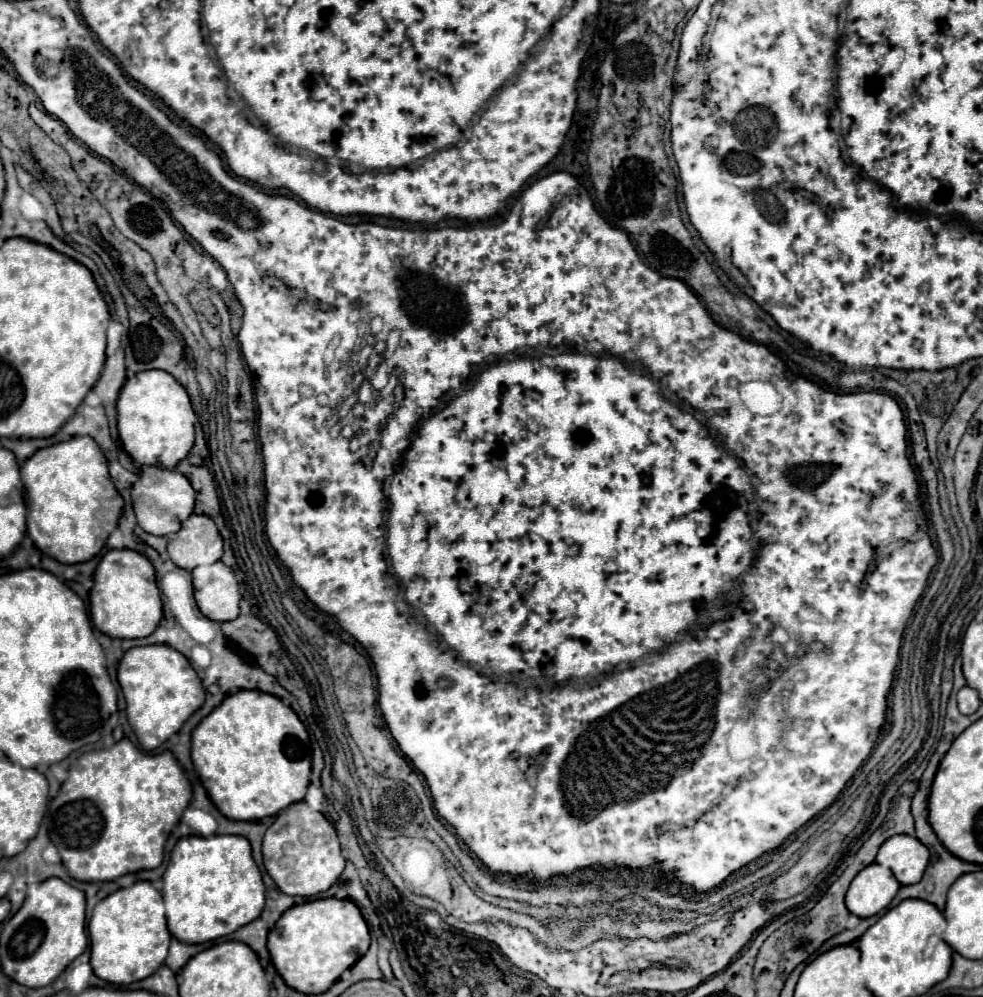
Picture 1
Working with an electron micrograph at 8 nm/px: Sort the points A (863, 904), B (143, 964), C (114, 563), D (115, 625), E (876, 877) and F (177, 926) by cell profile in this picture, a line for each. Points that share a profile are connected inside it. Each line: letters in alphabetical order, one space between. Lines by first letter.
A E
B
C D
F

